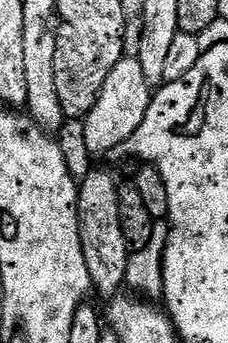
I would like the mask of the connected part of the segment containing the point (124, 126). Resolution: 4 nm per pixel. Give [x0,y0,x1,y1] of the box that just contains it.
[83,56,154,152]

